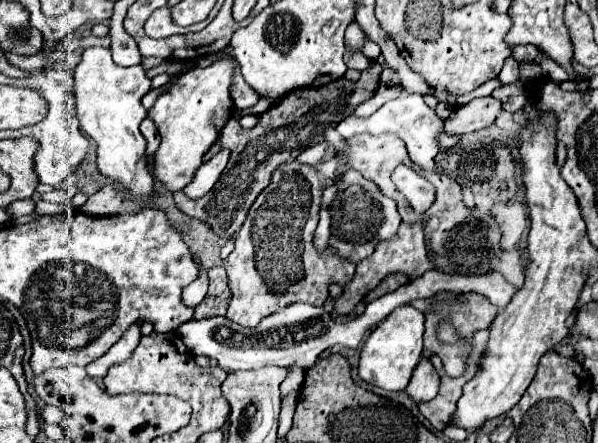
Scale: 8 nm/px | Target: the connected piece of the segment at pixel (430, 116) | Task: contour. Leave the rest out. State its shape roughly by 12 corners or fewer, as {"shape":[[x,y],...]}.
{"shape":[[402,93],[370,117],[350,115],[336,131],[390,133],[410,159],[434,171],[444,119],[422,95]]}

